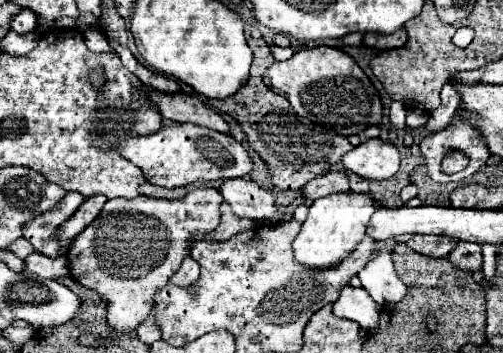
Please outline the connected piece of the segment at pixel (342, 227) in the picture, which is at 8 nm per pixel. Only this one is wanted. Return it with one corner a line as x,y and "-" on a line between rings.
336,193
324,199
316,199
310,205
308,217
294,239
294,259
296,263
310,269
330,269
350,257
356,245
366,237
368,221
374,213
374,203
368,195
358,193

